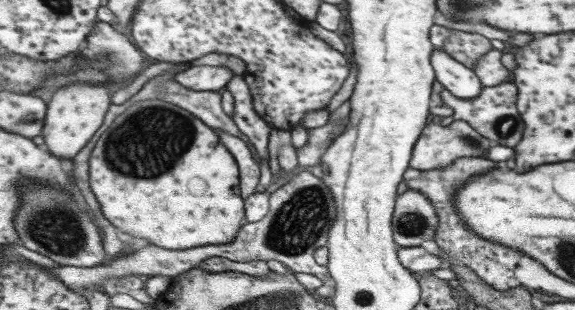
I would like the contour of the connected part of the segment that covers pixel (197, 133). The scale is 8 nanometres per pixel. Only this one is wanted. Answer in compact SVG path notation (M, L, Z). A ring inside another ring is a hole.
M164 99L140 101L118 115L99 139L90 159L90 181L112 225L132 237L148 239L166 249L220 245L232 243L238 237L242 221L246 219L242 191L232 189L240 187L238 163L224 147L218 130L196 114Z

